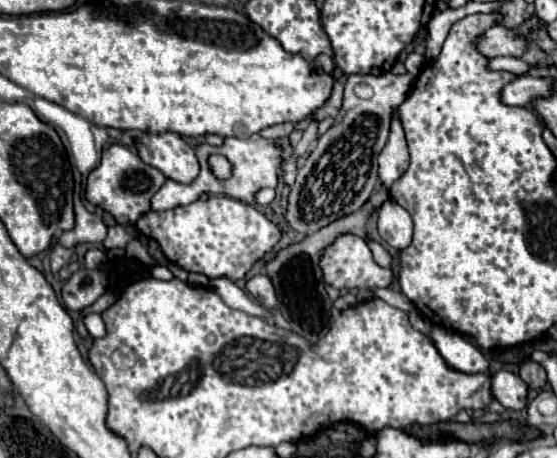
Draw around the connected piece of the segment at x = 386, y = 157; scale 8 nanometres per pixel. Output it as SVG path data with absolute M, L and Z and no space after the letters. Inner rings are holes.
M393 115L389 141L379 153L379 179L385 185L385 189L389 189L393 181L397 181L405 173L407 167L409 167L409 151L405 143L405 133L399 119Z

